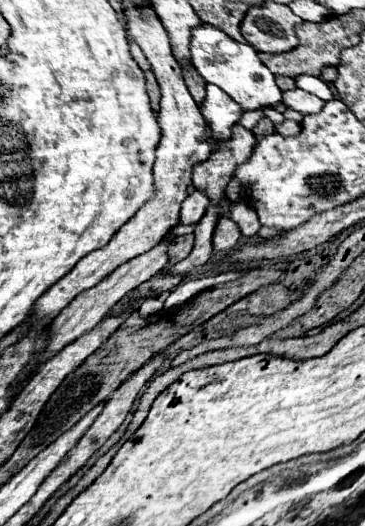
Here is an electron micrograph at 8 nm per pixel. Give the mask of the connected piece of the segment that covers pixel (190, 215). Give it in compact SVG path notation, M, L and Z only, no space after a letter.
M194 191L192 195L186 197L186 201L182 203L182 211L180 211L180 223L182 225L194 225L202 219L202 215L206 213L210 205L210 199L200 193L200 191Z

